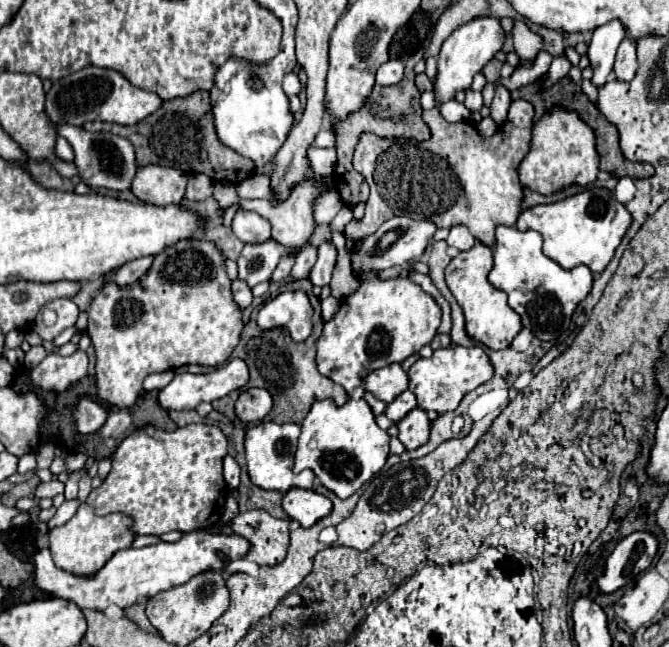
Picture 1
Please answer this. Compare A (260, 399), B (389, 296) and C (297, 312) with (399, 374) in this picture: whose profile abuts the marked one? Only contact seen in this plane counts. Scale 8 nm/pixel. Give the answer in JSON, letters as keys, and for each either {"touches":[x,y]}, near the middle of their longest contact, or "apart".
{"A":"apart","B":{"touches":[377,369]},"C":"apart"}

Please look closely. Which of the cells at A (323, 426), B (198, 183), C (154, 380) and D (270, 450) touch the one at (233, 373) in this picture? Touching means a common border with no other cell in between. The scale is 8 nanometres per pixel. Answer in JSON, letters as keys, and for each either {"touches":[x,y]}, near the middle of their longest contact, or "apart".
{"A":"apart","B":"apart","C":{"touches":[167,383]},"D":"apart"}

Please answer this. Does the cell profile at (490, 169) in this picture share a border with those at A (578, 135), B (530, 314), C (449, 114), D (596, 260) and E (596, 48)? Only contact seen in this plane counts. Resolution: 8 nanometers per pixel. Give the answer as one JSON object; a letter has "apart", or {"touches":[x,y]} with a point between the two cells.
{"A":{"touches":[524,157]},"B":{"touches":[495,231]},"C":{"touches":[446,119]},"D":{"touches":[518,216]},"E":"apart"}

